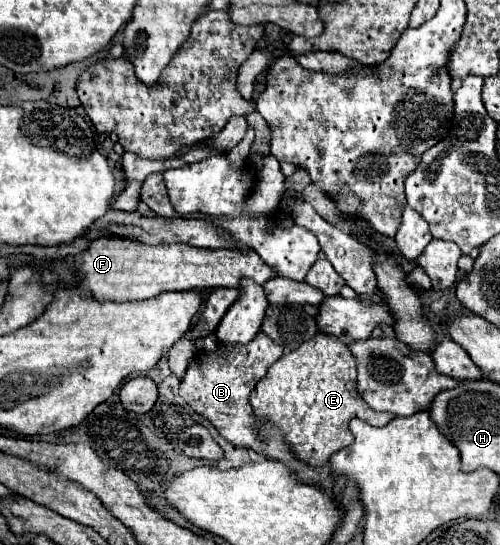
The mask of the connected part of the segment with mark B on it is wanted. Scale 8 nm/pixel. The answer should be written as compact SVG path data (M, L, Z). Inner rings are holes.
M261 330L245 346L241 346L237 342L217 342L215 352L201 352L199 350L195 354L195 358L189 362L187 372L181 378L179 394L197 414L207 418L217 428L217 432L227 442L231 442L233 446L255 450L257 454L263 454L263 456L267 456L271 460L277 460L277 462L283 462L287 468L291 468L291 472L295 472L299 482L323 488L321 474L315 472L313 468L309 468L305 462L301 462L291 452L291 446L285 442L285 438L277 430L277 426L273 426L271 422L265 422L259 416L255 416L253 406L249 402L251 390L265 376L267 368L275 360L281 358L281 354L283 354L283 348L279 344L275 344Z

